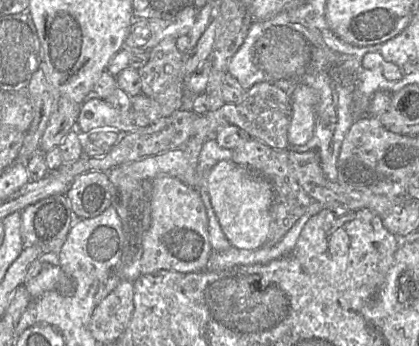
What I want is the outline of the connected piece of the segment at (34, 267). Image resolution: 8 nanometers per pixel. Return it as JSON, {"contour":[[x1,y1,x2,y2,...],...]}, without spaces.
{"contour":[[44,252,31,265,25,286,31,298,48,291,71,296,76,290,74,279,60,266,57,253]]}

